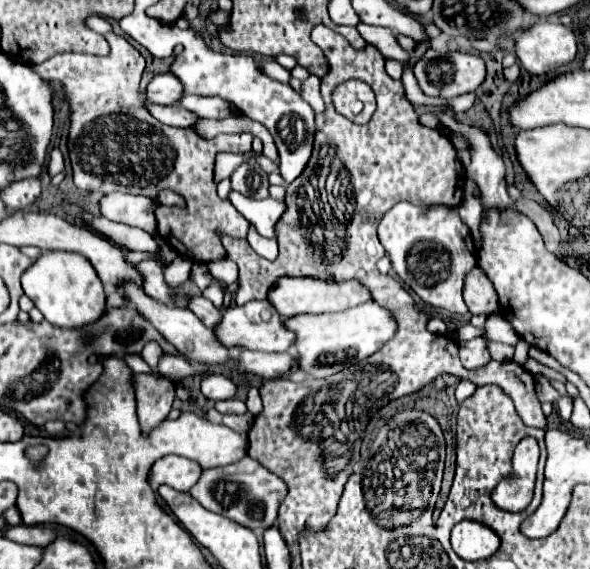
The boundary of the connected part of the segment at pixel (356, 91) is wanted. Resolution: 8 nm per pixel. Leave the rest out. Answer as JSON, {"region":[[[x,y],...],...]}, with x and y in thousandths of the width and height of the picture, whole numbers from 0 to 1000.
{"region":[[[615,141],[575,148],[561,172],[568,193],[602,218],[622,218],[636,200],[636,165]]]}

